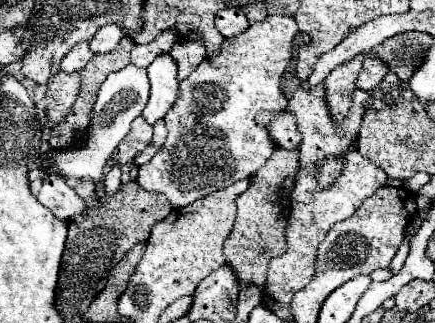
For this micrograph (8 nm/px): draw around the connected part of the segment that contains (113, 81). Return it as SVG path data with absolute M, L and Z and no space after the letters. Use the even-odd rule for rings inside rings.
M127 65L121 71L111 73L103 81L95 107L93 107L93 123L89 127L89 141L85 141L85 145L77 145L73 149L69 147L63 151L53 151L53 149L47 151L41 167L47 173L55 173L55 175L63 175L63 177L101 181L107 159L115 153L117 145L129 133L133 119L137 115L141 115L143 107L147 105L147 99L149 99L149 79L147 79L147 71L143 67Z

